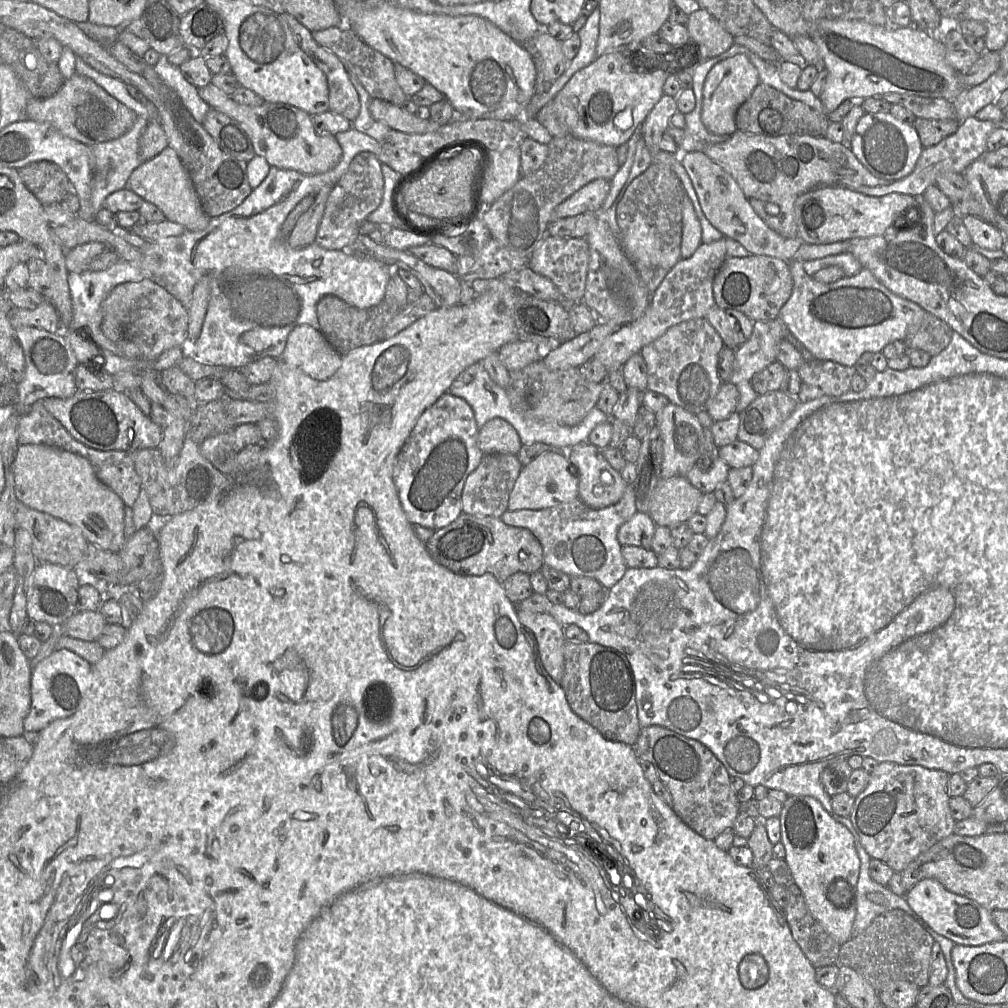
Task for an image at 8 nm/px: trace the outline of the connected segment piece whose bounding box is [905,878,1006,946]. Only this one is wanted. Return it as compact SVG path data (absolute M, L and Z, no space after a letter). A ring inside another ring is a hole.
M936 879L920 880L905 894L905 899L912 910L935 932L955 944L980 946L1006 939L1004 933L993 922L989 910L970 898L950 892Z

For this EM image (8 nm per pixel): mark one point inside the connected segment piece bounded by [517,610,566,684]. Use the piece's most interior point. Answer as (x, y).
(549, 634)

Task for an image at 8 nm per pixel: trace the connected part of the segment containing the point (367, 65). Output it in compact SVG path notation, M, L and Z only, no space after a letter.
M342 24L340 27L312 32L312 36L320 46L338 57L348 74L357 78L371 99L381 99L394 105L401 105L409 99L396 81L394 63L388 57L364 43L364 41L345 24Z

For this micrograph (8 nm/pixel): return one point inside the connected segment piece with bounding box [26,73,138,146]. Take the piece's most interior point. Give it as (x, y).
(82, 110)

